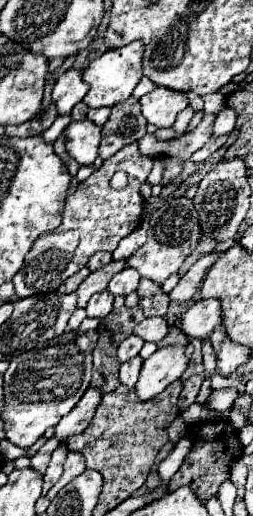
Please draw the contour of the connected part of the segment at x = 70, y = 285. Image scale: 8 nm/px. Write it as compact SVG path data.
M83 267L79 273L75 273L73 277L69 277L67 281L63 281L63 283L61 283L61 287L59 287L57 291L59 291L59 293L73 293L73 291L83 283L83 279L85 279L89 273L91 273L91 271L89 271L89 267Z

